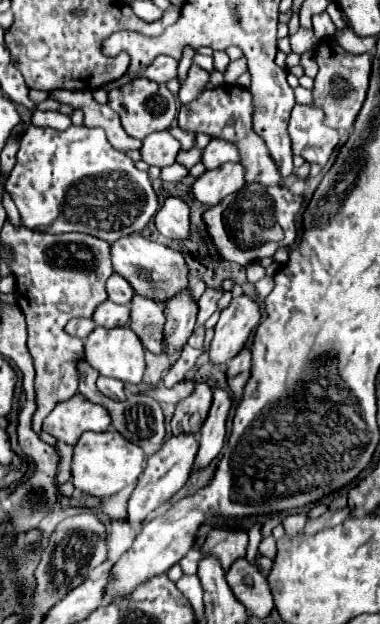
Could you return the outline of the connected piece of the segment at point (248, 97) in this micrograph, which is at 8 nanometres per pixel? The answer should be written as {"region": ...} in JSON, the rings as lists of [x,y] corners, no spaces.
{"region":[[[222,84],[214,90],[206,90],[198,100],[182,106],[178,112],[178,126],[184,132],[192,132],[192,134],[204,132],[212,138],[222,138],[236,144],[240,152],[240,164],[244,164],[246,170],[246,184],[258,182],[264,186],[274,186],[274,182],[282,180],[282,186],[290,186],[292,182],[298,180],[296,174],[290,174],[288,178],[280,178],[274,160],[268,156],[268,148],[264,140],[260,140],[260,136],[256,136],[252,128],[252,112],[254,112],[252,92],[248,88],[236,84]]]}

